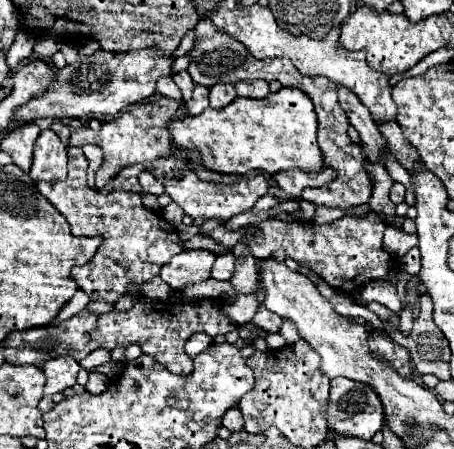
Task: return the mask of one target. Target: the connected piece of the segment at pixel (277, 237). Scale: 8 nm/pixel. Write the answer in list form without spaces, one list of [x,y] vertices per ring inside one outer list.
[[[374,213],[342,217],[330,225],[298,221],[280,223],[276,219],[268,219],[256,225],[260,233],[256,237],[246,237],[246,243],[250,243],[250,253],[255,258],[266,259],[277,249],[284,249],[288,257],[300,261],[312,273],[320,275],[330,287],[346,293],[360,289],[370,279],[384,279],[388,273],[396,271],[397,261],[392,260],[382,247],[386,225]]]

